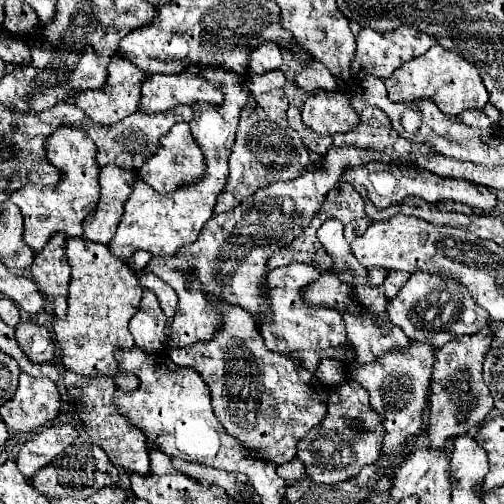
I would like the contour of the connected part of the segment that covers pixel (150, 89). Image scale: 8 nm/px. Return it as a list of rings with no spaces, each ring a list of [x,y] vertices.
[[[186,70],[176,76],[152,74],[142,86],[140,110],[144,112],[164,112],[178,104],[212,102],[220,106],[224,102],[224,92],[220,86],[212,86],[200,72]]]

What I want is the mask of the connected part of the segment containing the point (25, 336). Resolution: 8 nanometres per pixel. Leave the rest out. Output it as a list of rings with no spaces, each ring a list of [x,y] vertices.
[[[20,322],[16,326],[16,340],[18,340],[18,346],[24,350],[24,354],[34,364],[50,362],[54,358],[54,352],[56,352],[54,340],[52,340],[48,328],[44,328],[44,326]]]

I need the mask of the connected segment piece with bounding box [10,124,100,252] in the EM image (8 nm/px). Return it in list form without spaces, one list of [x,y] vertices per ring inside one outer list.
[[[62,124],[48,136],[45,149],[47,161],[60,170],[60,182],[56,186],[28,184],[10,196],[24,216],[24,242],[34,252],[38,252],[54,232],[64,232],[68,238],[82,238],[82,222],[96,210],[100,198],[100,164],[96,162],[98,148],[80,126]]]

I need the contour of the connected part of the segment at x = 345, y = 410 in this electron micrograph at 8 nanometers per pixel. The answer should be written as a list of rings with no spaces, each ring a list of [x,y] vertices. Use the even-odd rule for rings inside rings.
[[[346,380],[334,386],[328,394],[328,414],[324,422],[298,442],[298,458],[304,460],[308,478],[320,484],[338,484],[354,478],[364,466],[374,464],[380,456],[380,438],[384,434],[384,428],[378,422],[380,418],[368,410],[368,392],[358,382]],[[354,424],[362,426],[364,434],[354,432]]]

